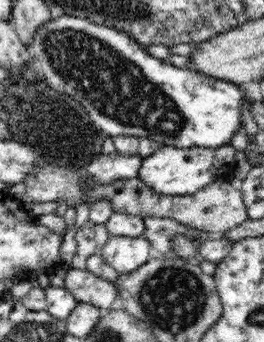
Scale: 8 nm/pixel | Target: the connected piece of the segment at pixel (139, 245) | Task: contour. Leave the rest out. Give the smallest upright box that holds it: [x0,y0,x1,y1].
[100,236,153,276]

